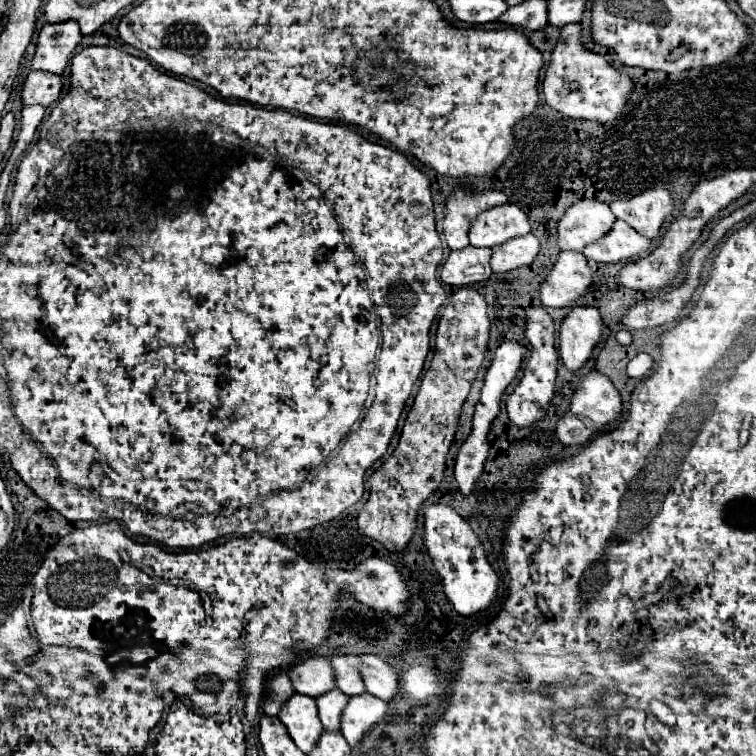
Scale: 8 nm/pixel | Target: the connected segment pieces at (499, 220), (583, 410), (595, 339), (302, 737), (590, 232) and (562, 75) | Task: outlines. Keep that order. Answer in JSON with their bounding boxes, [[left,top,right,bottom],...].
[[470,204,530,248],[556,372,622,446],[560,306,604,372],[278,694,324,754],[558,200,616,252],[542,24,636,124]]

